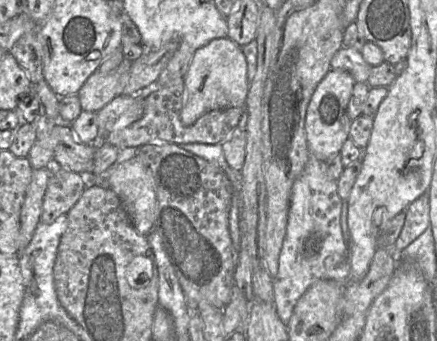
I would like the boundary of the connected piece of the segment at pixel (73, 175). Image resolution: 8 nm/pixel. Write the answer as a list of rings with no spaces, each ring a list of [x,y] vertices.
[[[55,168],[44,197],[40,221],[53,223],[61,215],[68,214],[87,188],[86,176],[66,168]]]

